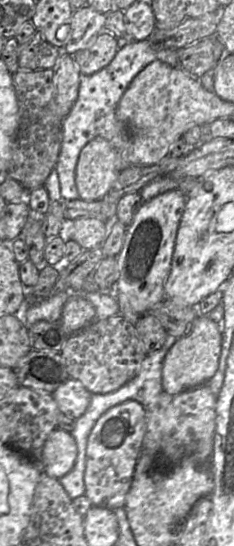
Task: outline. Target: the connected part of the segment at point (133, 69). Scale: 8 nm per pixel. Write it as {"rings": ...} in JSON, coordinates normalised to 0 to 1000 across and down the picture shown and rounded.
{"rings":[[[637,71],[556,75],[534,84],[504,88],[487,106],[457,121],[389,137],[346,137],[329,181],[269,218],[261,271],[231,308],[248,319],[269,366],[338,364],[321,333],[325,300],[350,271],[419,249],[419,220],[496,203],[513,181],[564,147],[645,114],[679,110],[735,123],[761,123],[756,92],[667,88]]]}

